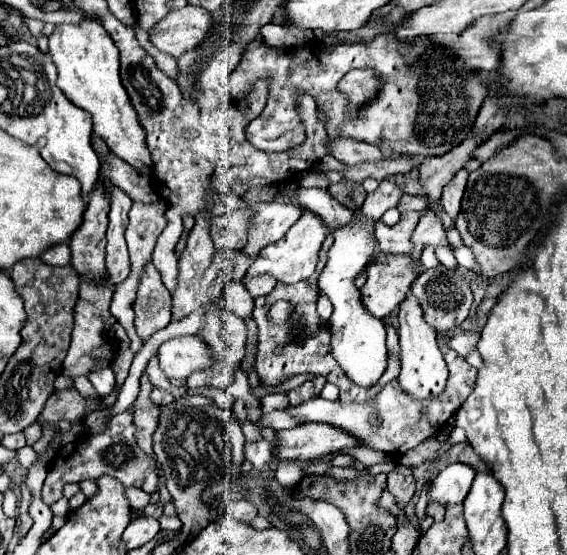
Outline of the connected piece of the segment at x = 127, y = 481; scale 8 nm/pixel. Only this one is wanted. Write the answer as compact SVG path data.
M125 411L125 413L115 415L101 433L87 435L83 441L79 437L73 443L59 449L55 459L49 465L47 479L43 483L43 491L41 491L43 501L47 505L53 505L57 499L63 497L63 487L67 483L77 483L77 481L85 481L85 479L97 481L103 475L109 475L109 477L121 481L123 487L137 487L137 489L143 489L145 493L153 493L157 489L157 479L159 479L157 467L137 447L133 433L135 433L133 411Z

